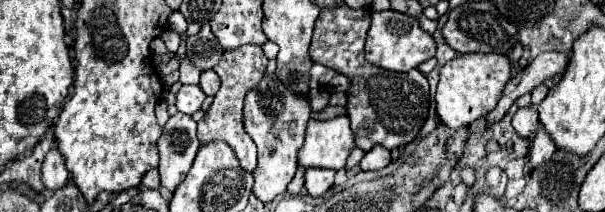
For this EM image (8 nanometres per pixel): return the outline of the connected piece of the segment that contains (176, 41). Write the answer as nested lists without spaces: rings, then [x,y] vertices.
[[[168,28],[168,30],[165,30],[160,35],[160,38],[165,43],[167,50],[169,52],[172,52],[172,53],[177,52],[181,43],[180,35],[177,32]]]

